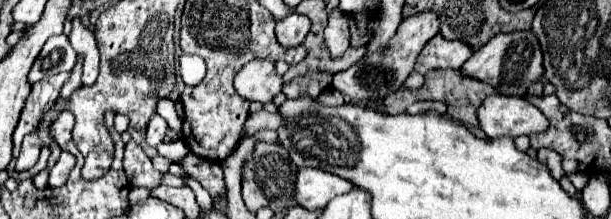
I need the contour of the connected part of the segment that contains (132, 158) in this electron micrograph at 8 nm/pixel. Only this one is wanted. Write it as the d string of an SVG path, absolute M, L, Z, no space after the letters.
M133 140L125 146L125 174L131 182L131 186L137 188L155 188L161 184L161 172L157 172L149 160L149 156L141 150L139 144L135 144Z

